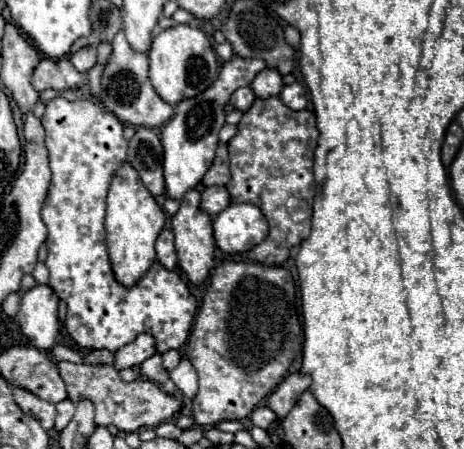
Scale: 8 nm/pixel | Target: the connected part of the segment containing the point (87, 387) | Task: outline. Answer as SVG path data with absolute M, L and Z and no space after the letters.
M59 362L59 374L67 384L67 392L71 402L79 402L81 398L93 402L95 406L95 424L99 426L117 426L119 432L135 432L143 426L157 426L165 420L169 420L173 414L181 412L183 402L167 392L163 392L155 382L137 378L133 382L121 380L119 372L109 366L87 366L87 364L71 364L71 362Z

